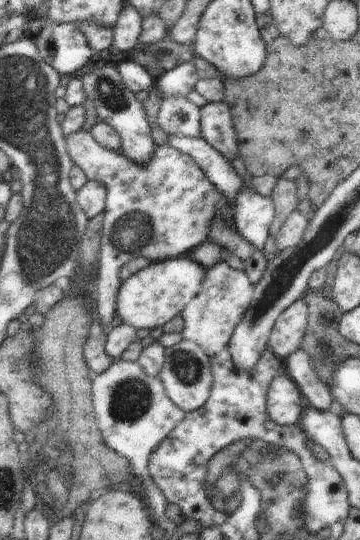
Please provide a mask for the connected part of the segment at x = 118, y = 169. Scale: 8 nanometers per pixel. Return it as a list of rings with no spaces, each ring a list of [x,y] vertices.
[[[82,128],[66,136],[66,149],[74,164],[83,170],[88,181],[99,181],[107,187],[98,252],[98,279],[94,292],[97,294],[97,316],[109,332],[113,328],[111,321],[117,315],[116,298],[121,285],[120,270],[123,266],[137,257],[145,257],[154,262],[188,256],[189,252],[208,240],[216,220],[225,221],[233,212],[233,205],[229,204],[225,194],[218,192],[191,156],[179,152],[170,144],[156,146],[152,161],[146,167],[132,163],[117,151],[103,148],[89,131]]]

